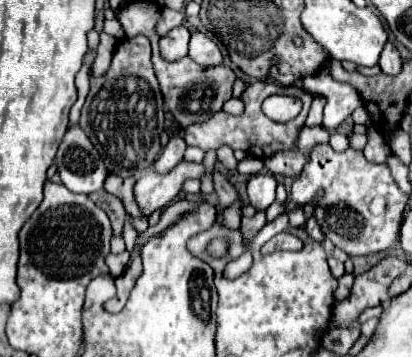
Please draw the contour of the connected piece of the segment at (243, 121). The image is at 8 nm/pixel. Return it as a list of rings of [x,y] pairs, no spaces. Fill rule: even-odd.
[[[253,82],[253,84],[249,84],[247,88],[245,88],[245,92],[241,94],[241,100],[243,100],[243,104],[245,104],[245,112],[239,116],[239,118],[233,118],[233,116],[229,116],[229,114],[225,114],[225,112],[217,112],[217,114],[213,114],[207,122],[203,122],[203,124],[193,124],[193,126],[189,126],[189,128],[185,128],[185,142],[189,144],[189,146],[199,146],[199,148],[203,148],[205,152],[207,150],[219,150],[221,146],[231,146],[233,150],[243,150],[243,152],[247,152],[249,156],[257,156],[257,158],[263,158],[263,156],[271,156],[271,154],[275,154],[275,152],[281,152],[283,148],[285,150],[289,150],[293,144],[295,144],[295,140],[297,140],[297,136],[299,136],[299,130],[303,128],[303,122],[305,122],[305,118],[307,118],[307,112],[309,112],[309,106],[311,106],[311,100],[313,100],[313,96],[307,92],[307,90],[303,90],[303,88],[297,88],[297,86],[289,86],[289,88],[285,88],[285,86],[279,86],[279,84],[273,84],[273,82]],[[271,94],[293,94],[293,96],[299,96],[301,100],[303,100],[303,110],[301,110],[301,114],[299,114],[299,118],[293,118],[293,120],[289,120],[289,122],[273,122],[273,120],[269,120],[265,114],[263,114],[263,110],[261,110],[261,104],[263,104],[263,100],[267,98],[267,96],[271,96]]]

